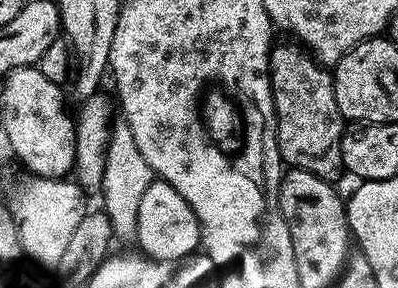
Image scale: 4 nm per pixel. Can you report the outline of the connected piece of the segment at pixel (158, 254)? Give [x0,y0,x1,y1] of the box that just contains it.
[136,178,202,265]

